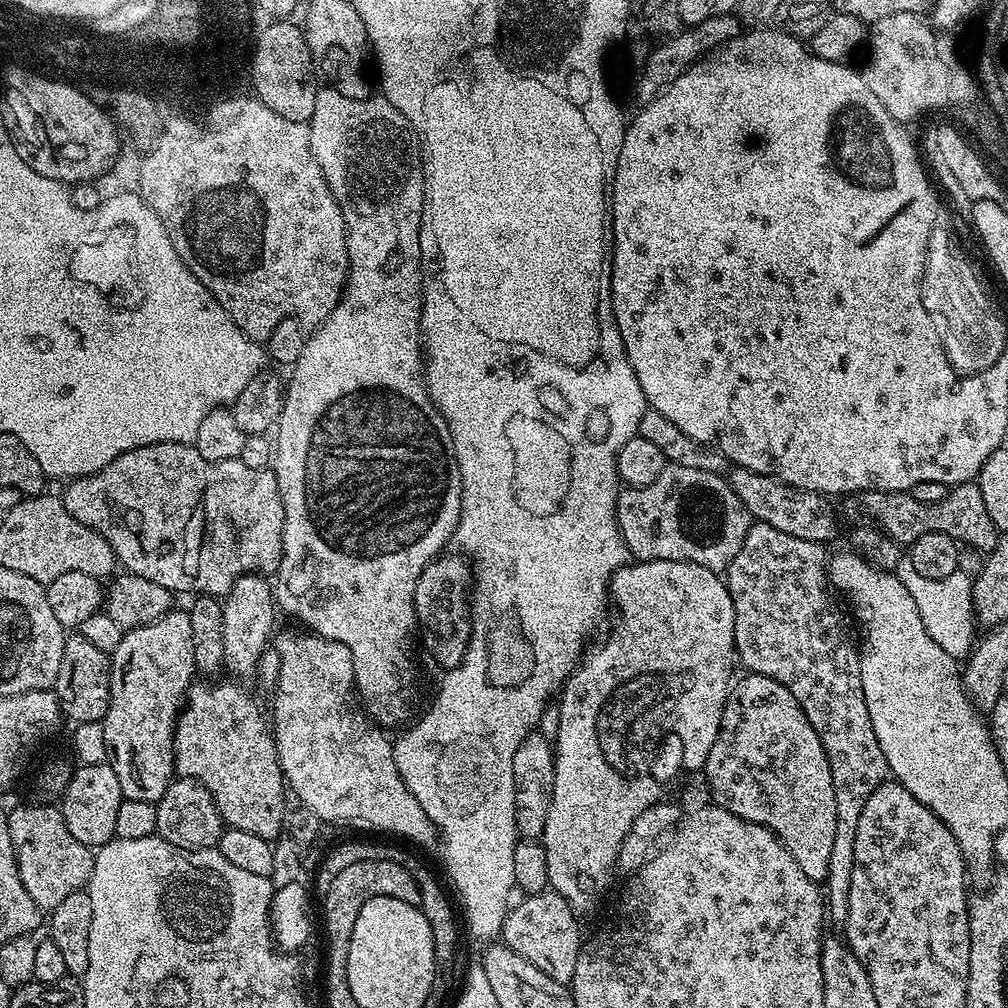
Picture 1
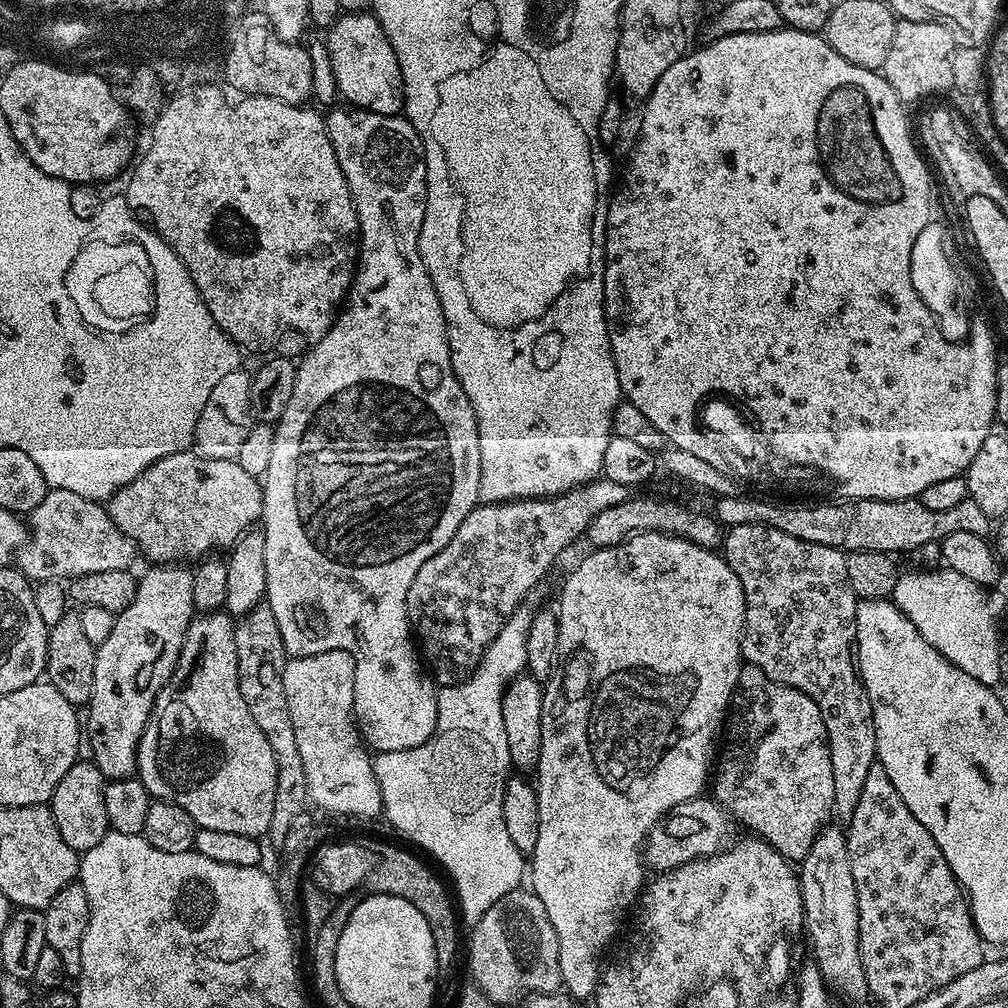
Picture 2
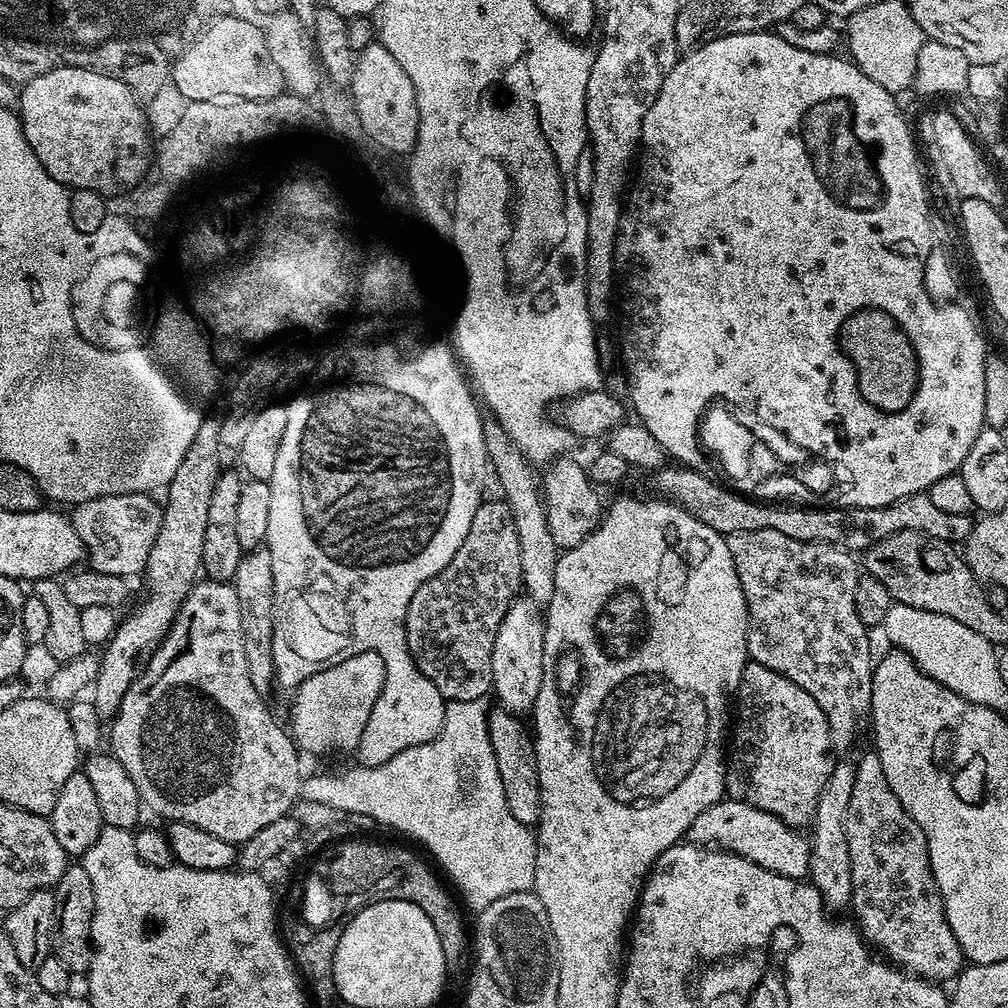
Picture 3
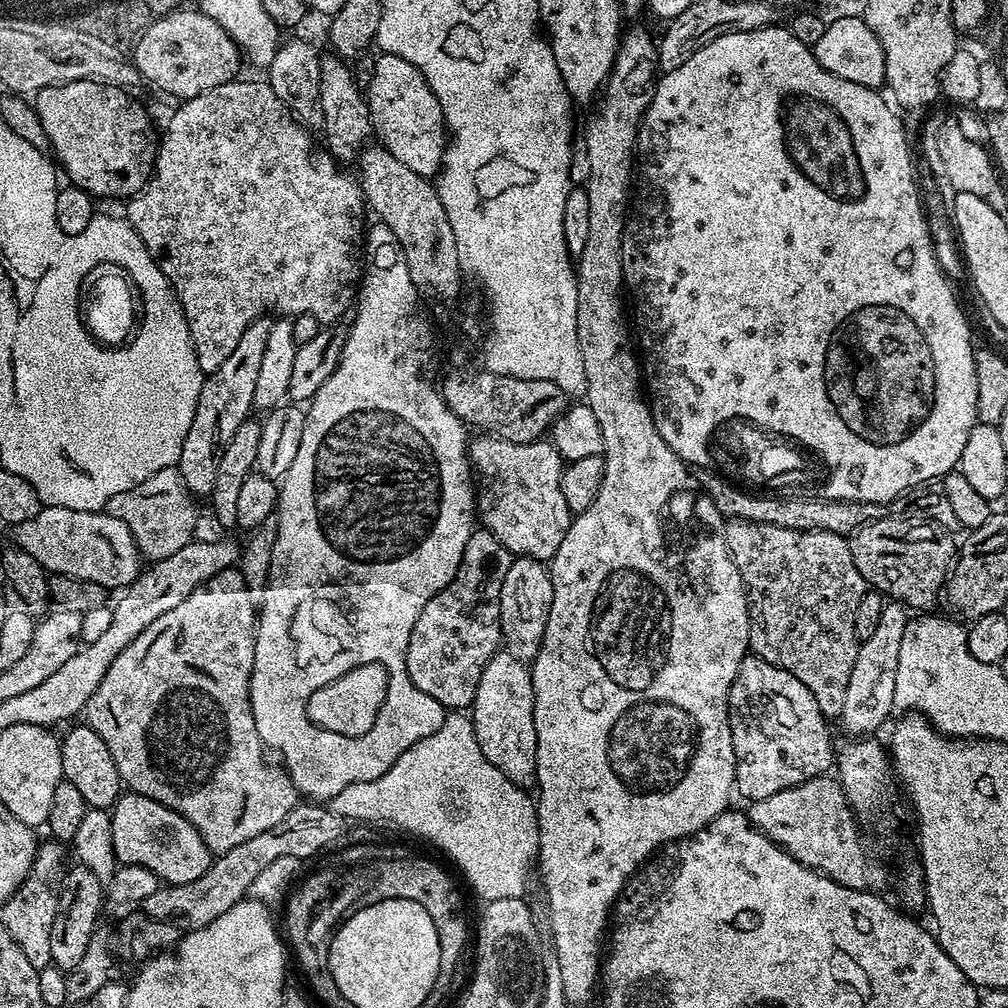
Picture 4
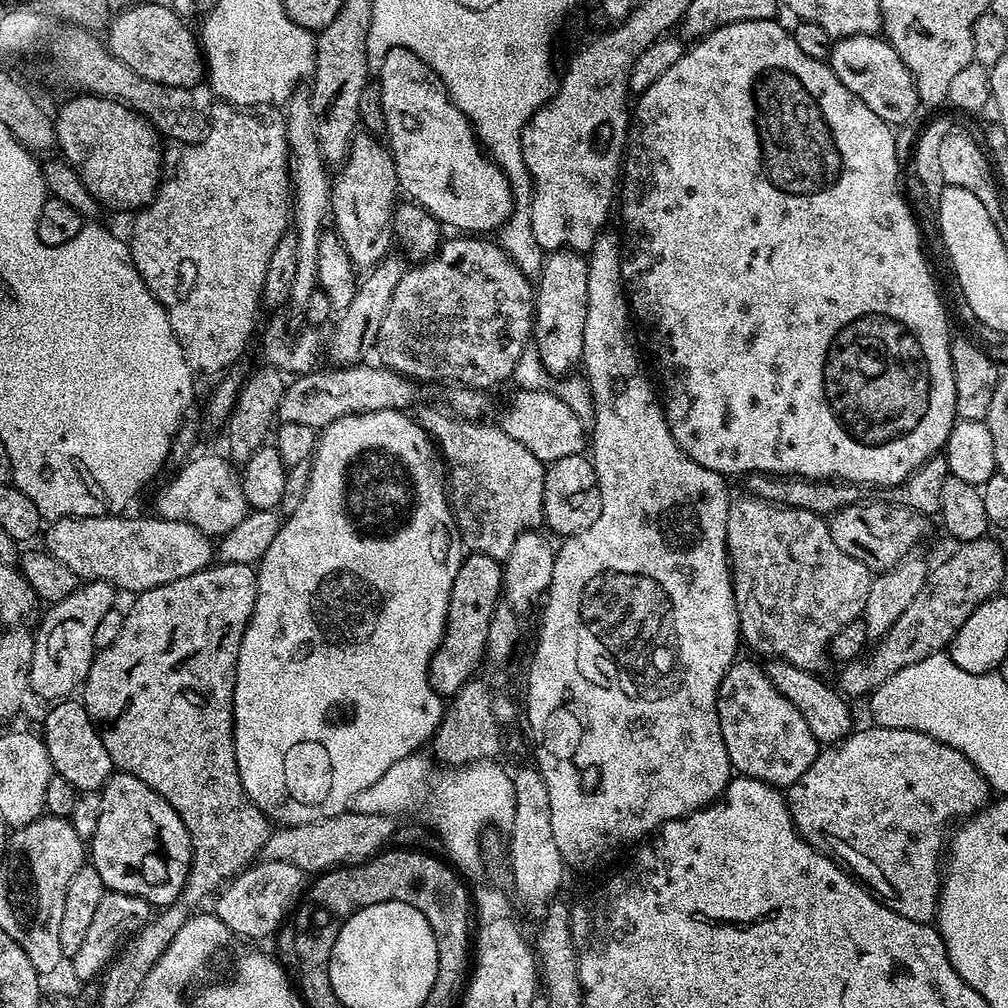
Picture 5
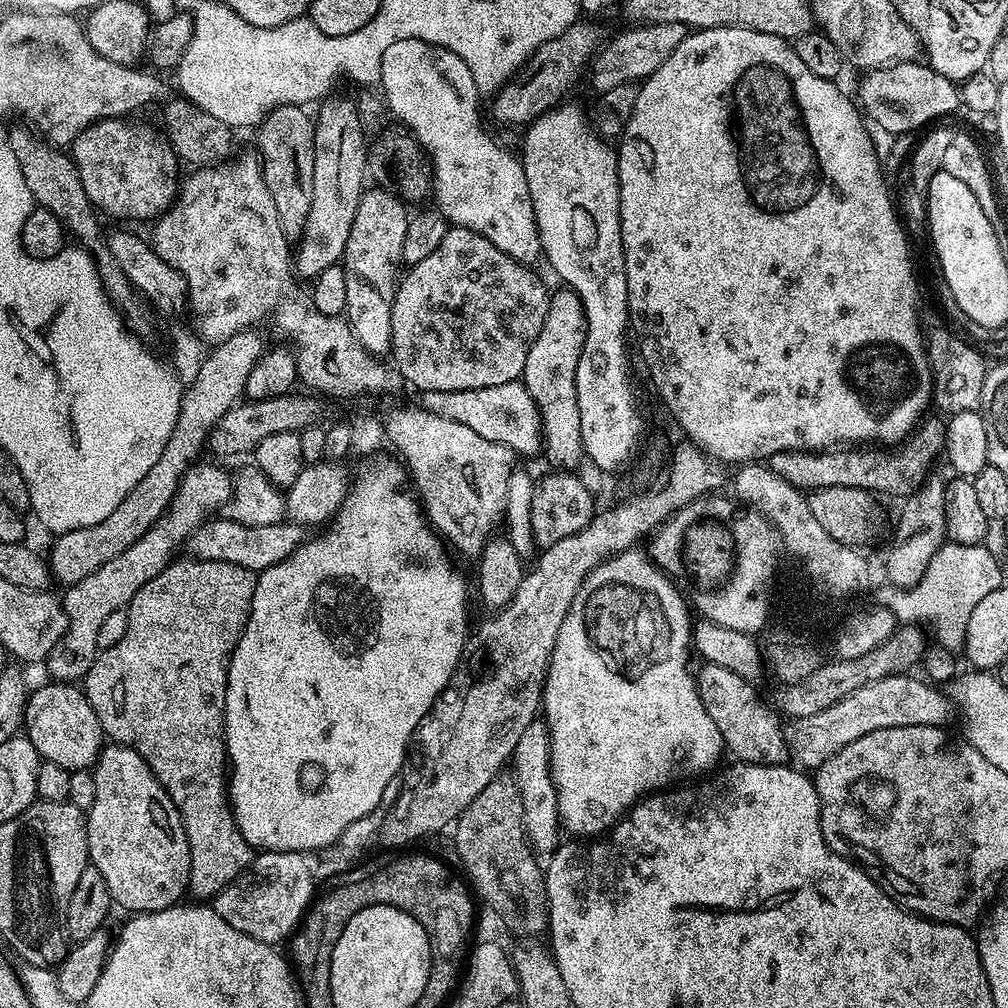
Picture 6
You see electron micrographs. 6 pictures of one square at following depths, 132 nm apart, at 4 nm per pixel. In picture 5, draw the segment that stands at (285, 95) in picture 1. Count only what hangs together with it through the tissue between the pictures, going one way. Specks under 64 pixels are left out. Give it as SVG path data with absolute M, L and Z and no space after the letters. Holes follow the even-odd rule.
M138 2L111 21L106 32L106 45L126 66L150 82L192 90L199 80L205 79L206 61L197 34L195 36L184 24L187 23L167 3Z

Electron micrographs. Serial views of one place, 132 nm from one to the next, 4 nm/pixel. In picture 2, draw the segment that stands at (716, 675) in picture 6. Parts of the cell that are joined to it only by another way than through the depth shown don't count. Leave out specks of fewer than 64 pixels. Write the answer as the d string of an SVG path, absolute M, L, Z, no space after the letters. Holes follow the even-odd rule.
M745 663L740 669L740 677L736 683L736 690L732 693L732 702L726 713L726 736L728 741L723 741L722 751L718 756L718 763L714 768L714 779L710 784L710 792L717 804L728 813L733 821L745 824L749 833L755 834L759 839L765 840L771 848L778 850L784 859L789 862L799 862L810 854L810 846L814 846L814 838L829 823L828 815L833 815L834 809L834 766L830 766L830 750L828 749L828 735L826 734L826 722L822 722L822 710L806 694L794 690L785 684L779 684L770 679L762 670L758 670L753 664Z

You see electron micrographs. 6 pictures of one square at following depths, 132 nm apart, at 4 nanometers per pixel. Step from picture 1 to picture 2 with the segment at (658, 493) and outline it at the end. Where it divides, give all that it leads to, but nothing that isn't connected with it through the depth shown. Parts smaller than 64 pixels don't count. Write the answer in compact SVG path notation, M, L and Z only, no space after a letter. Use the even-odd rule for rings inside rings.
M633 495L618 506L610 506L610 510L602 510L602 514L598 514L594 522L590 522L586 540L592 543L593 549L613 548L638 532L666 532L674 536L682 536L685 540L703 548L716 550L722 544L722 528L709 513L708 516L704 512L695 512L692 508L683 508L680 504L671 504L668 500Z

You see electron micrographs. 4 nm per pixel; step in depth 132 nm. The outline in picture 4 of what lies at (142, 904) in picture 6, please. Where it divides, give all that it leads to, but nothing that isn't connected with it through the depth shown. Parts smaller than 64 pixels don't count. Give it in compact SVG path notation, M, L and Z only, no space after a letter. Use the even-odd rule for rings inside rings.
M125 791L115 808L111 809L112 817L112 848L116 859L121 865L138 864L155 874L165 885L175 885L194 882L202 878L202 874L211 867L214 853L202 842L198 830L186 818L182 818L174 810L162 806L157 800L139 796L137 792Z

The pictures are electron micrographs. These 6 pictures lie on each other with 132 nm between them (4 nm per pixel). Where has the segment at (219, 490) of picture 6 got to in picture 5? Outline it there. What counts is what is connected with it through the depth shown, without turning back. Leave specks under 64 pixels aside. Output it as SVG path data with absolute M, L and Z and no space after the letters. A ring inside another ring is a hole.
M90 580L81 583L70 598L62 598L62 602L51 605L47 609L40 629L35 629L34 662L30 670L29 689L37 692L47 702L59 702L71 697L72 692L81 687L88 678L92 665L92 657L98 649L94 642L94 630L98 630L98 622L103 616L113 611L112 604L118 596L117 589L105 580Z

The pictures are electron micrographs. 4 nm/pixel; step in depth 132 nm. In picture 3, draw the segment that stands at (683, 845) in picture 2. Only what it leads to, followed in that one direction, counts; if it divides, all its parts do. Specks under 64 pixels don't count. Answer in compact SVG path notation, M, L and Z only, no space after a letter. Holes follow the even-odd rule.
M721 798L714 806L702 810L702 814L694 818L686 833L691 843L715 846L717 849L727 850L736 856L746 858L762 866L762 870L767 872L791 880L804 880L808 876L812 845L807 835L800 835L804 834L782 822L782 818L731 798Z

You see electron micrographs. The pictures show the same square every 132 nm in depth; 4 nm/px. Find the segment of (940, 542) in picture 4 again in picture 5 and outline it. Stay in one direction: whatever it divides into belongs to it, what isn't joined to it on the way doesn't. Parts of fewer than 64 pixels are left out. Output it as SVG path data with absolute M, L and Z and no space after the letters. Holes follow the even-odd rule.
M865 502L846 506L832 513L828 520L830 538L845 554L850 554L858 562L862 562L873 573L879 574L893 568L909 555L908 552L924 536L929 521L919 512L911 512L908 508L896 508L893 504Z

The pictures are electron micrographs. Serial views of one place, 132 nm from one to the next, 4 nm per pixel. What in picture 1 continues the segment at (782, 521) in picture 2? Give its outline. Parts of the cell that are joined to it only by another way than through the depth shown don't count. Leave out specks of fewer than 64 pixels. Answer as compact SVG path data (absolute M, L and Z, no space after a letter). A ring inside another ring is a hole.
M976 482L949 487L946 498L933 504L918 502L918 498L914 498L911 492L854 492L844 502L846 515L868 516L864 518L902 546L911 545L922 534L937 531L949 535L953 542L961 540L962 543L977 548L980 554L987 554L995 545L998 535L994 522L990 522L986 505L982 502L980 485Z

